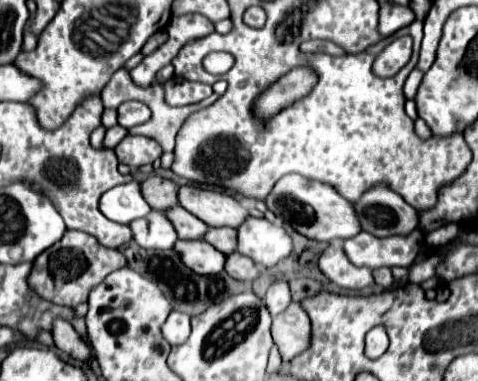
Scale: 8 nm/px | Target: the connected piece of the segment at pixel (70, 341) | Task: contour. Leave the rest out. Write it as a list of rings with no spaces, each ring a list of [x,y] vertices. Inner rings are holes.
[[[57,319],[55,325],[53,325],[53,341],[55,341],[57,349],[65,351],[67,355],[71,355],[73,359],[77,359],[81,363],[87,363],[91,359],[89,347],[75,333],[75,329],[67,321],[63,321],[63,319]]]

